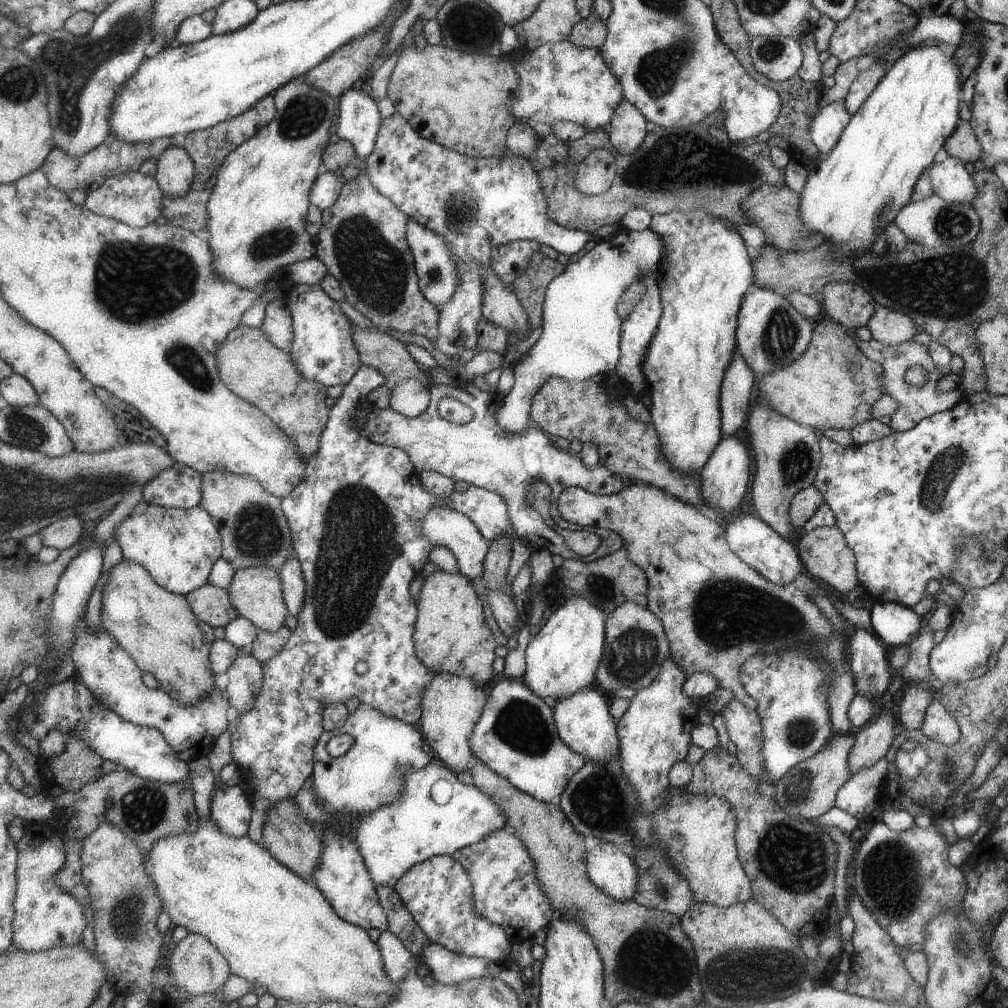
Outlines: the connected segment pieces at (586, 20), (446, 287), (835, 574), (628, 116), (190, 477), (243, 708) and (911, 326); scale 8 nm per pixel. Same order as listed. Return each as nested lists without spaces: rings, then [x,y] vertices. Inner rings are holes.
[[[590,10],[582,15],[582,19],[575,23],[568,39],[578,47],[599,49],[606,37],[606,24],[599,15]]]
[[[409,218],[406,222],[406,240],[413,254],[414,269],[418,275],[419,292],[422,292],[425,300],[439,308],[447,300],[450,300],[457,283],[460,281],[456,261],[438,234]]]
[[[836,525],[812,528],[799,538],[797,544],[803,571],[807,572],[812,578],[827,583],[827,586],[835,588],[841,594],[846,594],[857,586],[858,576],[855,576],[856,556],[853,556],[854,551],[846,543],[842,531]]]
[[[621,99],[606,127],[613,148],[622,155],[633,152],[646,135],[646,121],[639,108]]]
[[[173,462],[143,485],[141,500],[163,508],[193,508],[201,498],[200,475],[192,468]]]
[[[240,654],[225,671],[227,684],[223,694],[239,714],[250,711],[262,690],[264,679],[260,662],[250,654]]]
[[[877,306],[867,321],[873,339],[885,346],[895,346],[911,340],[917,334],[915,323],[906,314]]]

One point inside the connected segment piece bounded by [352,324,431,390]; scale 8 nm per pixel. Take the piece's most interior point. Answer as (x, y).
(377, 350)

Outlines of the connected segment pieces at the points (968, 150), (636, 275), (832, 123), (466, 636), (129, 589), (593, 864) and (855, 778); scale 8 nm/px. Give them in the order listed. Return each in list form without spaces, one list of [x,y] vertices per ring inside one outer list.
[[[962,119],[958,120],[944,147],[949,157],[958,158],[964,163],[973,164],[982,156],[982,145],[975,136],[974,129],[969,122]]]
[[[620,227],[608,240],[597,240],[591,250],[585,252],[576,262],[565,262],[565,270],[547,286],[542,302],[541,334],[528,348],[523,358],[513,368],[514,383],[494,414],[495,422],[507,435],[520,435],[530,422],[530,402],[538,388],[549,377],[561,377],[566,381],[586,381],[595,376],[611,374],[621,352],[622,318],[616,312],[622,292],[629,283],[639,282],[647,275],[657,277],[658,267],[664,260],[662,236],[647,227],[632,231]]]
[[[844,100],[833,101],[820,106],[809,122],[810,141],[824,156],[833,150],[838,143],[846,124],[850,122],[851,114],[847,112]]]
[[[434,571],[424,578],[416,604],[414,653],[432,673],[451,673],[485,683],[491,678],[491,662],[496,644],[485,624],[481,602],[465,575]]]
[[[122,560],[111,572],[102,612],[105,627],[134,660],[141,672],[149,672],[159,687],[182,705],[194,705],[214,688],[210,667],[213,629],[191,612],[184,595],[169,592],[157,584],[142,566]]]
[[[598,841],[584,857],[591,882],[618,901],[633,899],[639,884],[637,864],[618,845]]]
[[[880,758],[872,767],[851,775],[835,794],[834,806],[861,820],[873,814],[879,806],[878,798],[887,761]]]

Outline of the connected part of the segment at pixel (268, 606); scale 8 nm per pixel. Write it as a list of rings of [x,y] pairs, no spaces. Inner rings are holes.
[[[263,565],[243,567],[234,571],[229,586],[226,588],[230,603],[234,605],[238,614],[252,622],[261,631],[277,632],[283,627],[283,620],[287,618],[279,575],[275,569]]]

